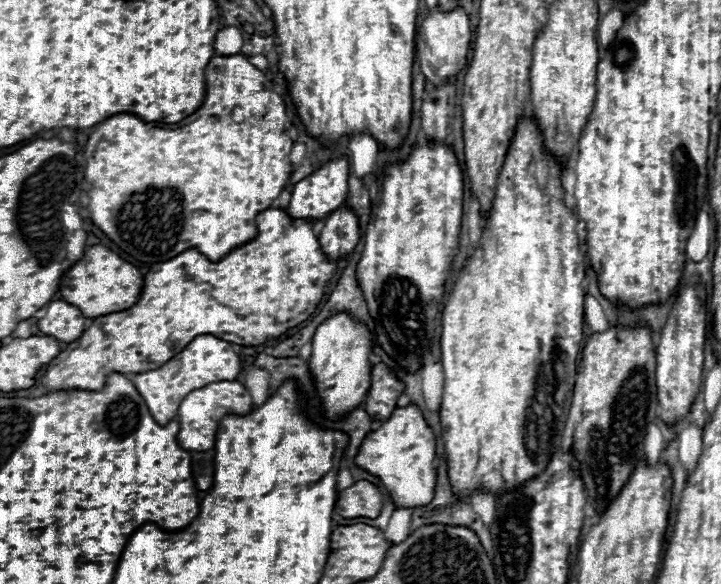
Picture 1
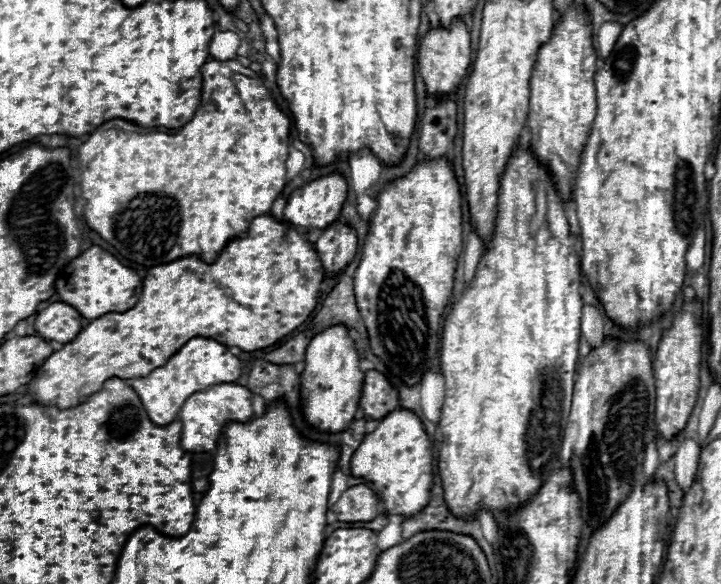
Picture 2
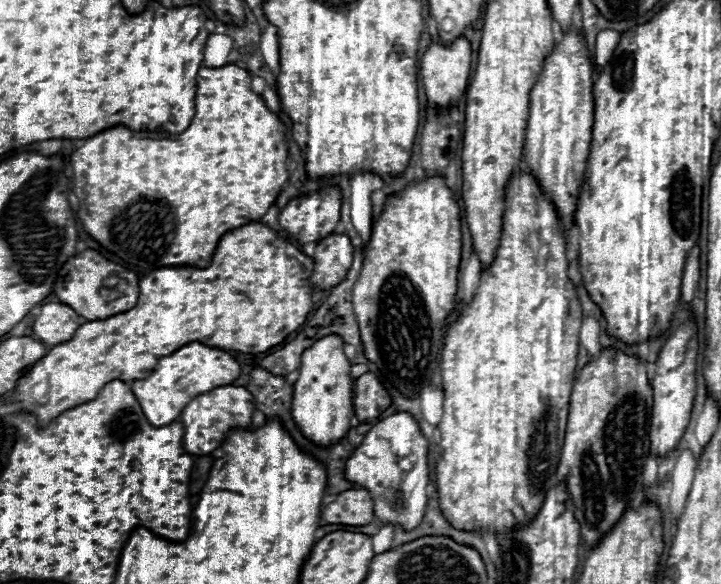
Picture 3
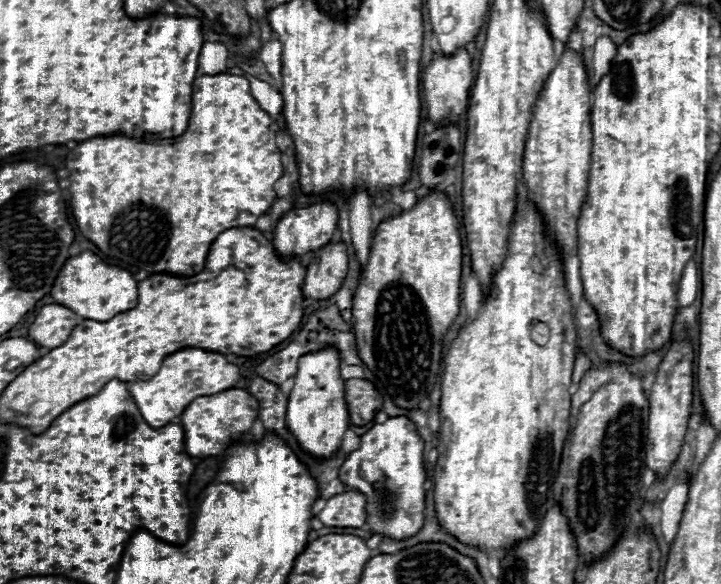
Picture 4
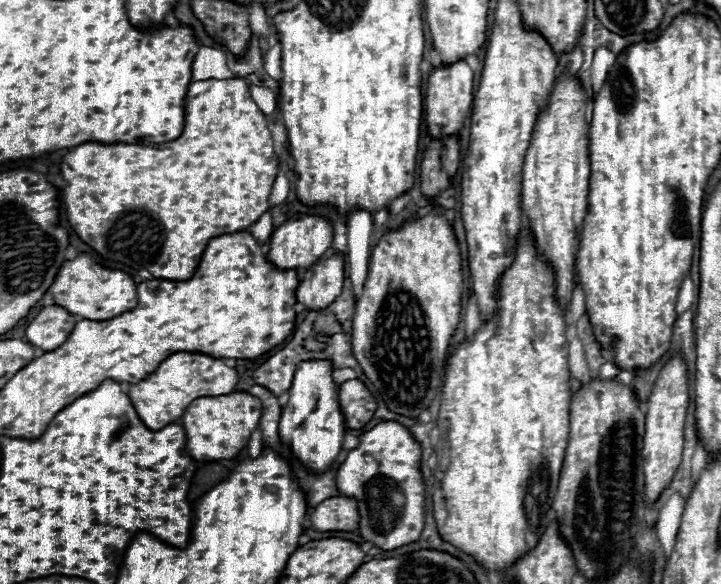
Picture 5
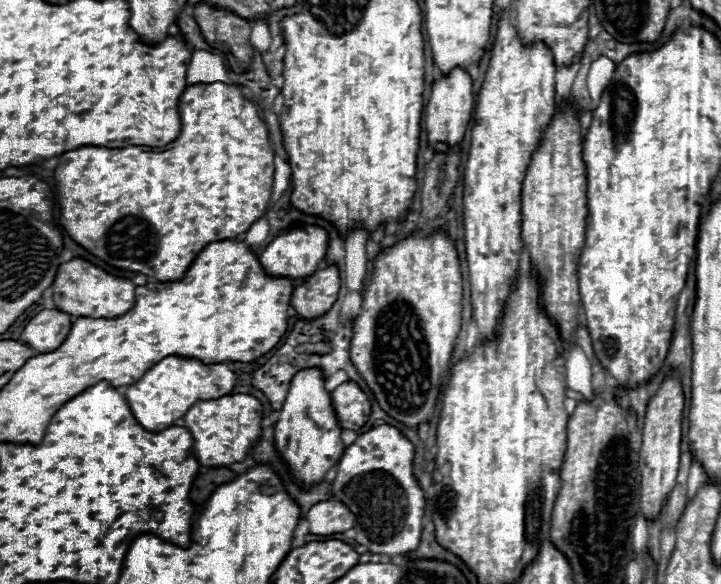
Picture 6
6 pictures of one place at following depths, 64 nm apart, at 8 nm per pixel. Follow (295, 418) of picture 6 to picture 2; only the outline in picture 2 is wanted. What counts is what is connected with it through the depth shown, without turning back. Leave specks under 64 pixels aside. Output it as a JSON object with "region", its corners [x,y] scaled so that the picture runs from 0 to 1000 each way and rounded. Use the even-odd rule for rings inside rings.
{"region":[[[477,555],[458,558],[438,572],[424,596],[424,627],[419,637],[419,702],[424,723],[441,740],[480,736],[480,729],[497,705],[505,640],[508,637],[499,634],[494,582],[485,575]]]}

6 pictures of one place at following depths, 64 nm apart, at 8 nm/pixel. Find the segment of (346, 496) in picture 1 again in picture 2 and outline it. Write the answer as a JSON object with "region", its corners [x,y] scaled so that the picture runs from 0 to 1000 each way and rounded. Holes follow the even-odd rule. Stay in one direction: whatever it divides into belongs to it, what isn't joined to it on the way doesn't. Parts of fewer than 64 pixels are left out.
{"region":[[[497,829],[483,836],[466,863],[460,863],[460,877],[474,894],[497,894],[497,890],[519,890],[524,884],[524,849],[508,829]]]}

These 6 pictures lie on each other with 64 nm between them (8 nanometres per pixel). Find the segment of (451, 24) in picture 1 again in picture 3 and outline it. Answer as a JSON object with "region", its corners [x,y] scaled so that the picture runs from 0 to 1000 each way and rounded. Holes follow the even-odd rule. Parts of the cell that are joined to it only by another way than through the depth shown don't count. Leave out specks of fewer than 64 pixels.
{"region":[[[635,62],[624,79],[613,75],[610,68],[599,68],[583,99],[583,134],[588,144],[594,178],[602,185],[635,182],[638,164],[644,161],[652,140],[652,120],[655,120],[655,86],[646,62]]]}

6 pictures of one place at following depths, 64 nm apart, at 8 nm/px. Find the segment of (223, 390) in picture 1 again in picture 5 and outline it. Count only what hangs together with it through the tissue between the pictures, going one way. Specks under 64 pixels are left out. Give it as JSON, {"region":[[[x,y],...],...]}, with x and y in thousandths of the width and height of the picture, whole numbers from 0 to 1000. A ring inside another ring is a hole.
{"region":[[[319,671],[308,678],[272,682],[252,712],[258,736],[258,771],[269,788],[325,788],[344,760],[363,709],[363,692],[344,671]]]}

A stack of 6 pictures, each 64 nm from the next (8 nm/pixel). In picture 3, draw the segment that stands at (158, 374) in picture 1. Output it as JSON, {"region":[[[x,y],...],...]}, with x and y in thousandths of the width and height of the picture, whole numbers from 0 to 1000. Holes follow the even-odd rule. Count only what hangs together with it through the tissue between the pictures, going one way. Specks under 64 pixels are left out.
{"region":[[[264,586],[244,599],[241,606],[222,616],[219,630],[200,651],[183,651],[180,664],[186,678],[191,678],[191,688],[197,692],[200,712],[214,729],[230,729],[241,723],[252,699],[275,675],[291,671],[302,661],[316,661],[333,644],[333,623],[325,610],[319,610],[308,596],[286,592],[280,586]]]}

